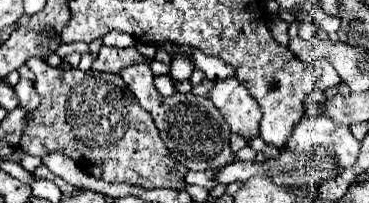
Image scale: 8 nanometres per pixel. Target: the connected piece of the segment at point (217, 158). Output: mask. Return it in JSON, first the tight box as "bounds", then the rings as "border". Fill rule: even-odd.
{"bounds":[120,64,236,170],"border":[[[148,64],[128,66],[120,72],[120,76],[134,92],[138,104],[150,112],[170,156],[184,164],[188,170],[212,170],[236,162],[236,154],[230,150],[230,126],[208,98],[180,92],[164,98],[152,84],[152,70]]]}

